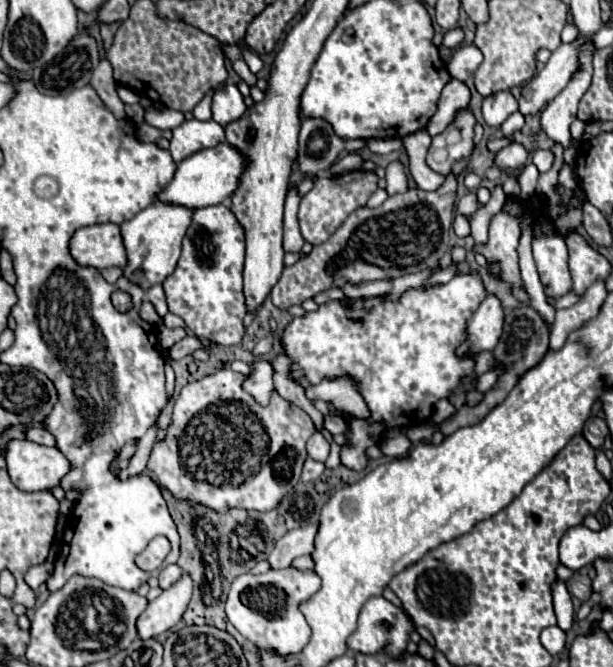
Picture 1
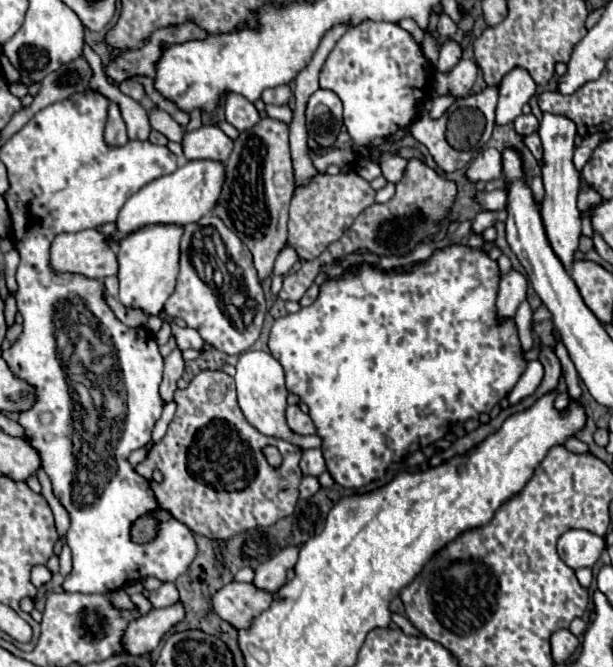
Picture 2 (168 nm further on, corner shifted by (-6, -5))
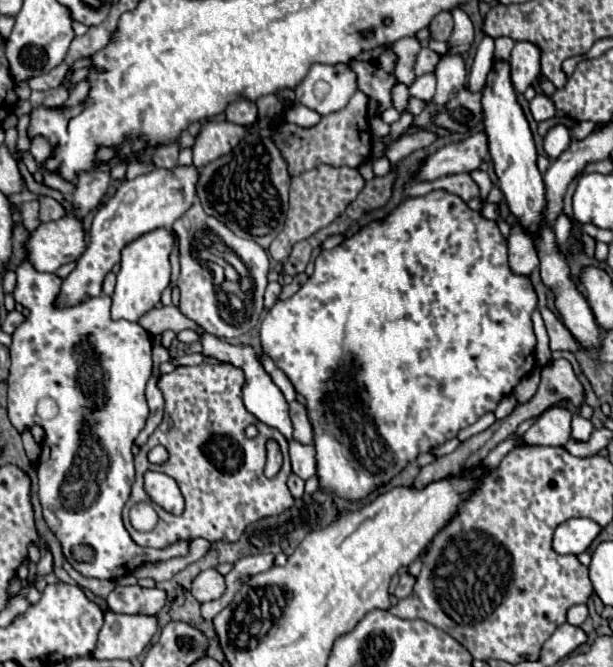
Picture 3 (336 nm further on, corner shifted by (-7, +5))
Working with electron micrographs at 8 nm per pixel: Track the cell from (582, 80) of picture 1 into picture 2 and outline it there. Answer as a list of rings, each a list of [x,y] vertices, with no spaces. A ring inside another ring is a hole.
[[[544,114],[540,130],[542,138],[542,178],[544,178],[544,200],[542,200],[542,218],[544,218],[544,228],[550,240],[552,250],[568,270],[574,260],[574,252],[578,248],[578,238],[580,238],[580,210],[576,206],[576,196],[580,190],[580,174],[572,162],[574,154],[574,140],[576,140],[576,126],[572,120],[566,116],[554,116],[554,114]]]

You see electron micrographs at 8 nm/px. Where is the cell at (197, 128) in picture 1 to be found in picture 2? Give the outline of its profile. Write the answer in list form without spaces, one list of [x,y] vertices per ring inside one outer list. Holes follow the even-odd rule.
[[[202,126],[194,132],[186,132],[182,148],[188,160],[216,160],[226,162],[234,142],[218,126]]]

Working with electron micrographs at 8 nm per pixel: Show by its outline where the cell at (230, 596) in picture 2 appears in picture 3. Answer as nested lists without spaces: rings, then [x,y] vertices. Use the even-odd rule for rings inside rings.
[[[205,570],[193,580],[193,596],[199,602],[211,602],[225,594],[225,578],[217,570]]]

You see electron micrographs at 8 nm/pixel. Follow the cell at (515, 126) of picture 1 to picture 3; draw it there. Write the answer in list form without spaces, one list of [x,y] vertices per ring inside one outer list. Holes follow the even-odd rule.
[[[535,96],[531,102],[529,102],[529,108],[531,108],[531,114],[537,122],[541,120],[549,120],[555,116],[555,108],[553,108],[553,102],[547,98],[547,96]]]

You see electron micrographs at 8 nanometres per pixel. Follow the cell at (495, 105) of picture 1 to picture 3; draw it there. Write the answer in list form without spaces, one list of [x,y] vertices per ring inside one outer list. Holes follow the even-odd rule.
[[[517,42],[511,52],[509,66],[511,66],[511,82],[515,92],[523,94],[541,74],[539,48],[535,44]]]

